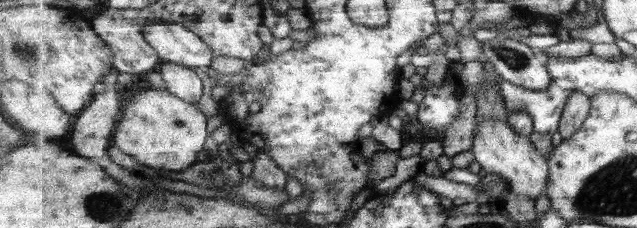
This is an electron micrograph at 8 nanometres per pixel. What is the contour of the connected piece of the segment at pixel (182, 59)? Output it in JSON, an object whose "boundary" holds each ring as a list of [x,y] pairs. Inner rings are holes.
{"boundary":[[[148,24],[142,35],[155,47],[162,63],[209,67],[215,57],[207,42],[180,24]]]}

